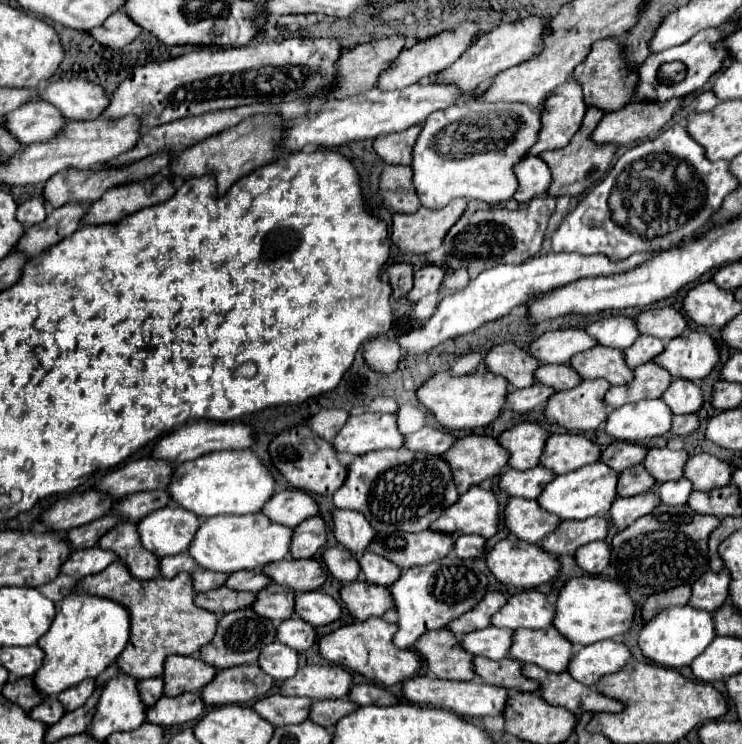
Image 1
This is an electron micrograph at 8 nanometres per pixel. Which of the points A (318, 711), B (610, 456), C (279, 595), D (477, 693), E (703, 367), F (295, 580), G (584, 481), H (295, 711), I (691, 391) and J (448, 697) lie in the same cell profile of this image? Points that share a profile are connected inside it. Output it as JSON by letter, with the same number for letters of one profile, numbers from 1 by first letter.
{"A":1,"B":2,"C":3,"D":4,"E":5,"F":6,"G":7,"H":8,"I":9,"J":4}

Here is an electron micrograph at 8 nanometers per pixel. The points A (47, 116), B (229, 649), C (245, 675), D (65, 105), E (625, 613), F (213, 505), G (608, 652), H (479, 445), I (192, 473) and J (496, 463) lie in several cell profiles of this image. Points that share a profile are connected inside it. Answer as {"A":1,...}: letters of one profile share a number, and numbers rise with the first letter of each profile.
{"A":1,"B":2,"C":3,"D":4,"E":5,"F":6,"G":7,"H":8,"I":6,"J":8}

